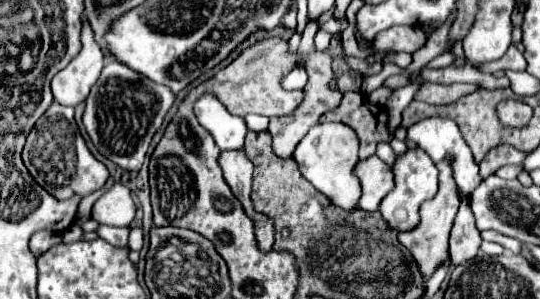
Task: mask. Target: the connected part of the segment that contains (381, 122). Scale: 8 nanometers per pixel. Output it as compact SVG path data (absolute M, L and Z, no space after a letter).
M345 92L341 104L319 118L319 122L331 120L349 124L357 132L361 142L361 160L375 154L379 142L389 142L393 138L393 132L387 128L387 112L381 106L367 102L361 92Z

